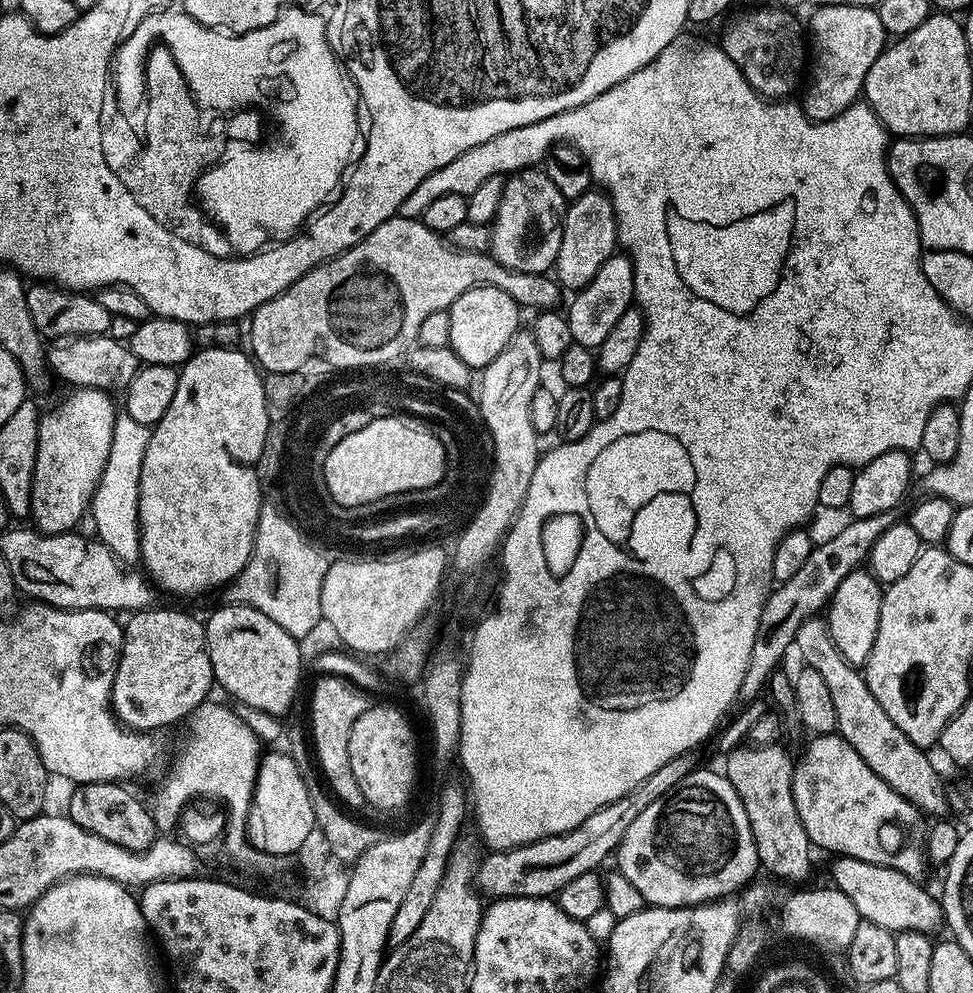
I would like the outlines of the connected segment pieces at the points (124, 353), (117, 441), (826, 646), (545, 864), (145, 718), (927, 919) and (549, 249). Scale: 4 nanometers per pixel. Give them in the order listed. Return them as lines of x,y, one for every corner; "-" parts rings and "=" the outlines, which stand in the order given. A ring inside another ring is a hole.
110,334
103,336
57,336
47,345
46,364
54,376
65,380
72,388
97,388
109,394
116,394
116,391
119,393
121,390
127,389
134,374
142,367
140,361
134,358
127,343
114,339
=
126,414
117,415
114,438
110,440
110,458
104,463
102,478
90,505
90,520
92,516
92,524
96,527
95,539
106,545
124,566
135,565
140,559
138,486
142,478
142,458
146,458
146,446
150,446
151,437
149,425
=
813,618
802,622
798,626
796,635
795,651
800,651
803,663
807,667
818,670
822,674
822,679
826,682
826,687
830,690
830,695
834,701
834,710
838,714
836,732
902,798
906,798
914,807
919,808
921,813
932,815
932,818
944,818
948,814
948,792
944,789
944,780
936,773
936,768
932,765
929,753
925,749
919,748
894,722
890,722
890,714
878,706
878,698
870,694
870,686
864,681
864,673
859,667
847,664
828,633
828,622
824,618
=
685,754
678,758
670,758
666,766
658,766
646,782
634,786
630,794
618,798
614,803
602,806
586,818
574,830
563,832
557,836
547,836
538,842
523,844
517,848
492,850
480,861
476,869
475,885
485,897
503,898
505,896
555,897
566,886
566,882
574,882
578,874
597,871
604,859
611,857
619,848
626,830
630,830
630,822
650,806
650,802
658,802
667,792
672,792
697,767
695,755
=
159,606
145,608
143,612
133,612
127,620
123,625
124,645
112,683
112,713
125,728
138,732
152,732
167,724
176,724
179,720
180,723
187,721
209,699
208,691
214,688
204,624
196,621
188,612
=
836,856
832,864
831,883
858,910
861,920
874,922
890,933
926,932
935,933
936,927
944,924
944,909
941,901
936,900
913,877
899,872
896,868
878,866
874,862
862,862
858,858
=
525,170
504,181
502,202
491,227
490,255
512,272
547,273
555,265
564,229
564,195
543,170

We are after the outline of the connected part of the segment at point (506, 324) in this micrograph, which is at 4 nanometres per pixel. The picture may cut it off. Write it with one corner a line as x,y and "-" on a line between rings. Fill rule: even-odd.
480,284
476,288
466,290
466,294
457,298
447,313
450,318
448,346
473,370
482,370
487,364
494,362
494,358
502,354
505,346
522,328
520,305
514,302
514,298
510,298
510,294
506,294
506,290
498,290
494,286

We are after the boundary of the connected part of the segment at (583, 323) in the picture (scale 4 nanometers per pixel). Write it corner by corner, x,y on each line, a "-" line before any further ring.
614,254
610,258
606,258
606,262
602,262
598,274
594,274
594,278
590,278
590,282
586,287
579,289
573,296
576,297
573,298
572,305
566,308
572,343
581,344
593,350
599,349
600,344
606,342
606,334
610,334
614,322
618,322
618,318
622,318
622,314
626,314
626,310
633,307
634,266
632,265
632,259
626,254

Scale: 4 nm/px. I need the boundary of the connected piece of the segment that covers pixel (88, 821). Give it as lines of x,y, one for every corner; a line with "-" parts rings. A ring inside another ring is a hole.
98,782
73,787
66,815
74,822
78,822
82,830
90,830
90,834
98,834
98,838
106,838
106,842
114,842
114,846
144,852
158,838
158,829
149,805
147,803
144,805
128,788
131,787
120,782
111,784

